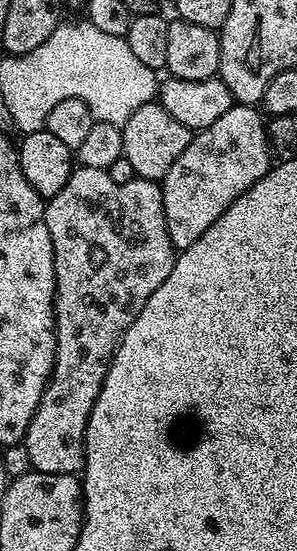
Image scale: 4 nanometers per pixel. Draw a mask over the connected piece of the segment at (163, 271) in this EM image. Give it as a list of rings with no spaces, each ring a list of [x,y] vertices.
[[[77,166],[72,172],[70,181],[53,199],[47,200],[44,209],[44,220],[46,229],[50,229],[52,234],[52,244],[54,245],[54,273],[56,274],[56,360],[52,376],[48,379],[46,389],[42,393],[42,401],[30,421],[30,425],[24,434],[23,447],[26,453],[30,453],[30,465],[32,470],[42,473],[58,473],[59,475],[76,475],[84,470],[84,438],[86,437],[86,425],[90,421],[90,413],[94,409],[94,401],[98,401],[98,393],[104,384],[104,378],[108,372],[110,361],[134,317],[142,313],[142,305],[154,297],[154,289],[170,277],[170,269],[174,269],[176,264],[177,248],[172,246],[170,233],[166,229],[166,217],[164,216],[164,206],[162,205],[162,193],[160,183],[151,179],[131,179],[126,181],[126,185],[118,185],[110,181],[107,171],[102,169],[90,169],[89,167]]]

